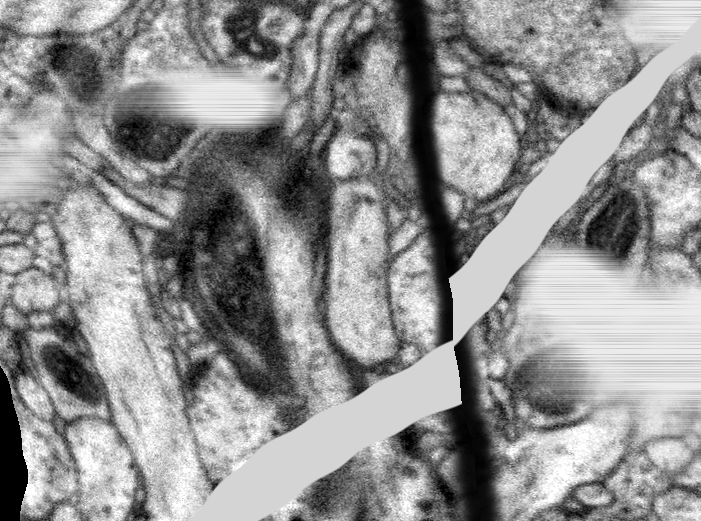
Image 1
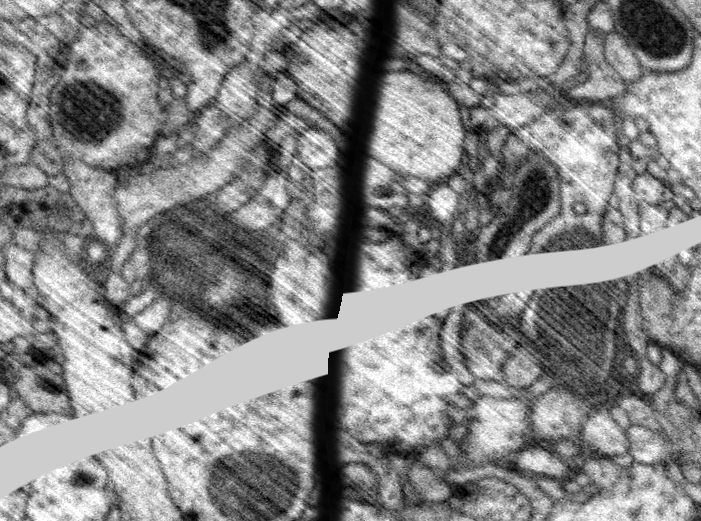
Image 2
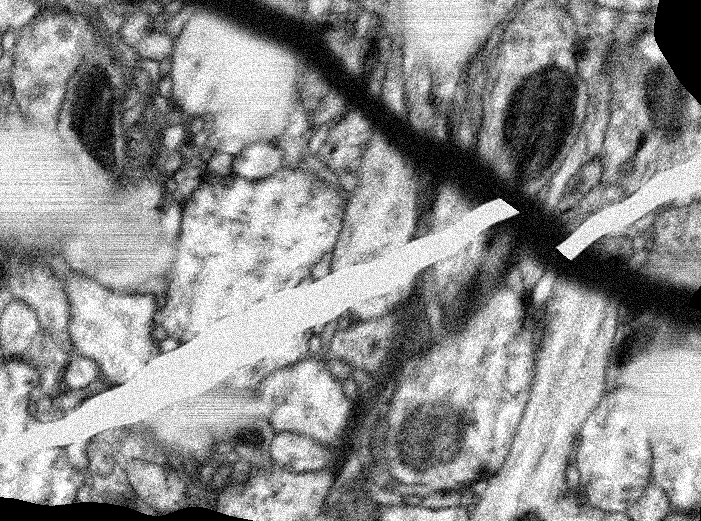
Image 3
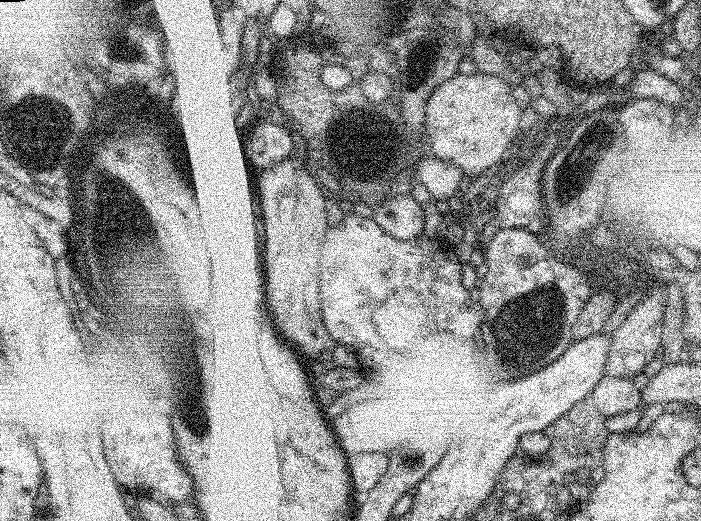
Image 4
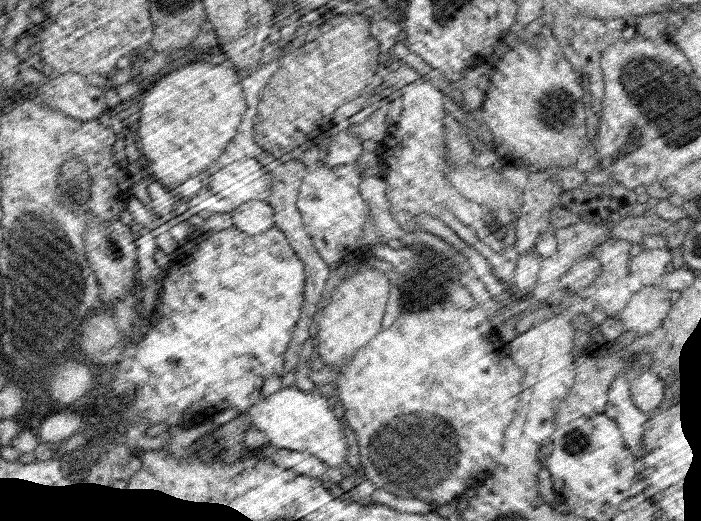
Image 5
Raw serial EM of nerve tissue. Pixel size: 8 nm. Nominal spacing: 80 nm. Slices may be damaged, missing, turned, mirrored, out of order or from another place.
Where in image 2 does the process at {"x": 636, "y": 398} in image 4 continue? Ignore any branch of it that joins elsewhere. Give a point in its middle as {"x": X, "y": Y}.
{"x": 600, "y": 431}

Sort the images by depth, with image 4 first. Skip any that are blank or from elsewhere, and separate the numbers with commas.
4, 1, 3, 2, 5

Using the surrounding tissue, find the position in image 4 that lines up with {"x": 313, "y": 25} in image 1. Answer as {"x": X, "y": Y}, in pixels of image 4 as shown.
{"x": 234, "y": 27}

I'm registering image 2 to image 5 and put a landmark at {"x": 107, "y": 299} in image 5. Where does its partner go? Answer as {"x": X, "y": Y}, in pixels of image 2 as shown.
{"x": 506, "y": 338}

